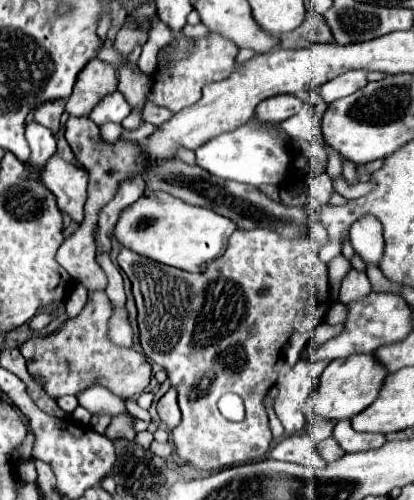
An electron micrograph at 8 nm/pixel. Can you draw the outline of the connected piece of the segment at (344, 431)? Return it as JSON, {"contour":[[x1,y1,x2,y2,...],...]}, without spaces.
{"contour":[[349,419,335,423,333,437,347,453,355,453,361,449,375,449,375,447,381,447,385,443,385,435,381,435,381,433,357,433,351,427]]}

